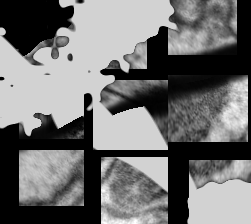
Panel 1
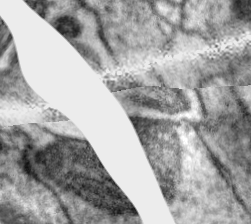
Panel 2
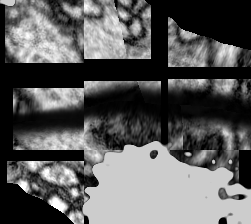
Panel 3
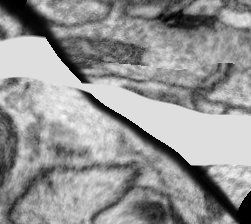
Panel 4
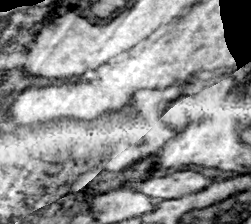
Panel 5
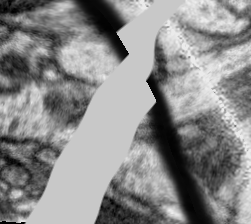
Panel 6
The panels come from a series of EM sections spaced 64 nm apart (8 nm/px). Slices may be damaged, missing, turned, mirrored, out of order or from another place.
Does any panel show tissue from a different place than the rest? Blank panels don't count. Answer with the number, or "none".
5

